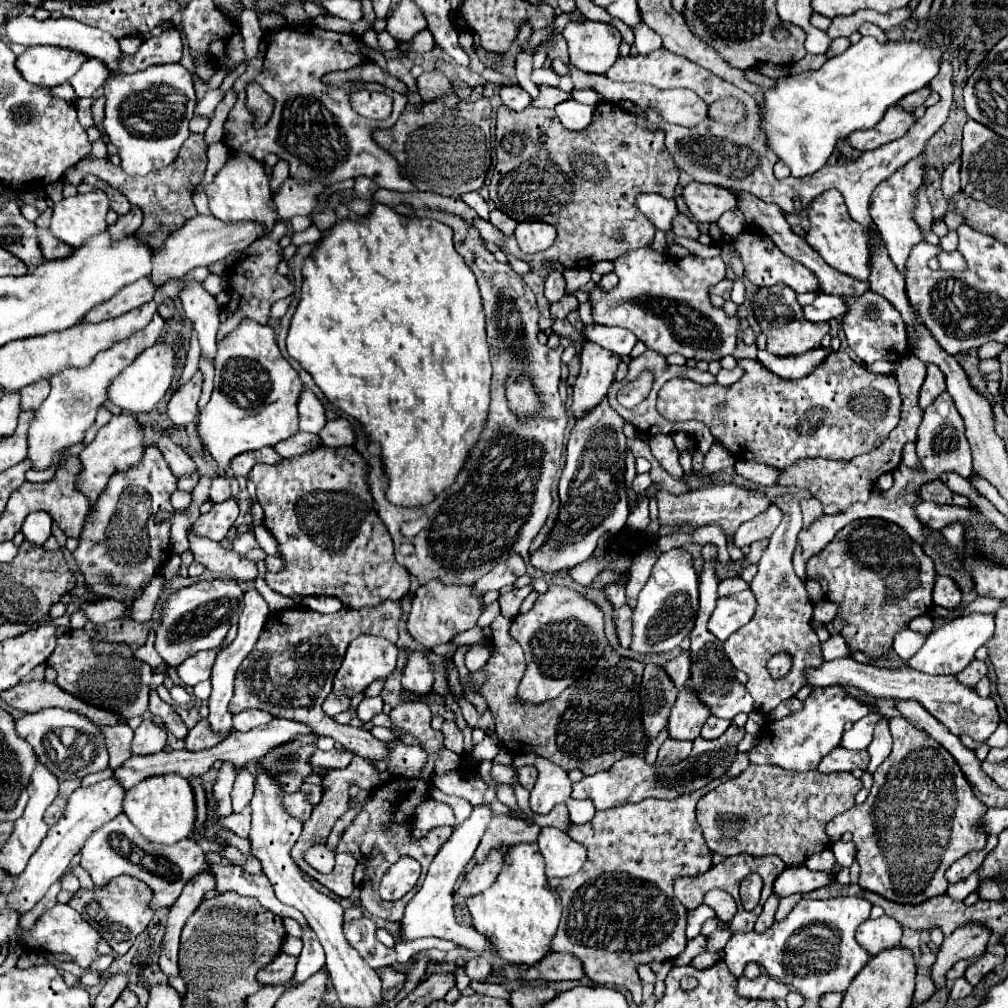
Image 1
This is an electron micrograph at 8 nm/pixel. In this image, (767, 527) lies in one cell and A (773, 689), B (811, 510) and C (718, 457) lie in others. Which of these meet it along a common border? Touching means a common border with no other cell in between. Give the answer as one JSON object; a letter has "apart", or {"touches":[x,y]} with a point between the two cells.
{"A":{"touches":[779,521]},"B":"apart","C":"apart"}

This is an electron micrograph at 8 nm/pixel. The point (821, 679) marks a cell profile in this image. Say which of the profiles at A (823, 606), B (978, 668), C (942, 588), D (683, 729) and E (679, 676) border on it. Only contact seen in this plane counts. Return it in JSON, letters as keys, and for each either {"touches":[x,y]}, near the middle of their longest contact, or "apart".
{"A":"apart","B":{"touches":[962,684]},"C":"apart","D":"apart","E":"apart"}

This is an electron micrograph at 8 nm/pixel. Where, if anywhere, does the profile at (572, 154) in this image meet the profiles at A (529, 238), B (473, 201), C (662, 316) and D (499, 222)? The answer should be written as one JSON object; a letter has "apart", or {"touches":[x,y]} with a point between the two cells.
{"A":{"touches":[539,251]},"B":{"touches":[473,209]},"C":{"touches":[631,250]},"D":{"touches":[499,229]}}

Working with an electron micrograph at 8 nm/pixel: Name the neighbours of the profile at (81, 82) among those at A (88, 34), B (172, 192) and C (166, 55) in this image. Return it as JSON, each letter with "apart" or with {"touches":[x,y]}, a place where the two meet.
{"A":{"touches":[101,64]},"B":"apart","C":"apart"}

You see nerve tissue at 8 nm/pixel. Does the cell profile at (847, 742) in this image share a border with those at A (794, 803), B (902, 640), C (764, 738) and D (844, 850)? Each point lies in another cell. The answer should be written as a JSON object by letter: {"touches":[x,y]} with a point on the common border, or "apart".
{"A":"apart","B":"apart","C":{"touches":[861,717]},"D":"apart"}

